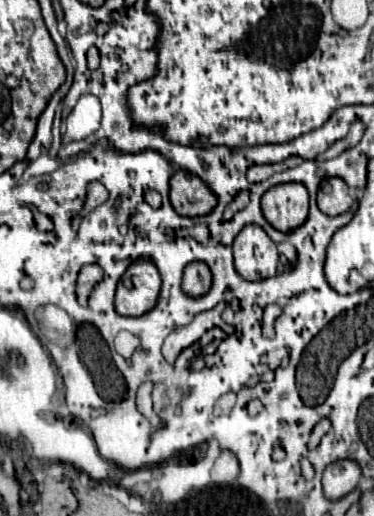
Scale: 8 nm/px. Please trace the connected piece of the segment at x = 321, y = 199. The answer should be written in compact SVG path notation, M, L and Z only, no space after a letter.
M325 179L325 183L319 187L317 205L325 215L341 215L353 205L353 195L343 179Z

